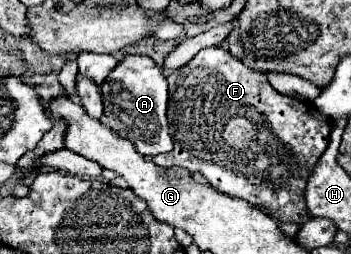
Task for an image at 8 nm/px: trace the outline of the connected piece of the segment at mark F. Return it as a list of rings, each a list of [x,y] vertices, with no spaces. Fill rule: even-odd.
[[[211,46],[197,56],[193,56],[185,66],[177,72],[167,76],[169,82],[169,134],[173,136],[173,152],[165,152],[153,158],[155,164],[169,168],[169,166],[183,166],[189,172],[201,172],[209,184],[225,194],[243,198],[259,208],[265,208],[281,222],[297,222],[305,224],[311,214],[307,212],[305,204],[305,188],[307,178],[311,176],[315,164],[325,152],[331,136],[331,122],[329,118],[321,116],[311,102],[297,100],[277,92],[265,72],[255,72],[253,68],[245,68],[241,60],[229,56],[223,46]],[[281,194],[289,194],[289,202],[273,202],[281,198]]]

